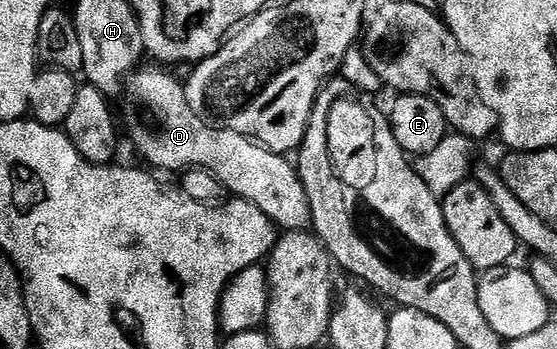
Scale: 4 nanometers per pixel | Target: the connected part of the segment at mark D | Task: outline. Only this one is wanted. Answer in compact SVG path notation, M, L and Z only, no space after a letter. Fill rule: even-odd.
M139 66L124 83L124 131L130 134L135 149L151 163L149 166L177 173L191 169L211 171L231 196L256 205L260 213L274 222L275 228L283 232L307 230L312 223L310 202L295 164L291 160L289 163L286 155L266 150L247 135L223 131L220 127L204 122L200 116L192 113L183 80L169 75L165 66L154 66L158 67Z

